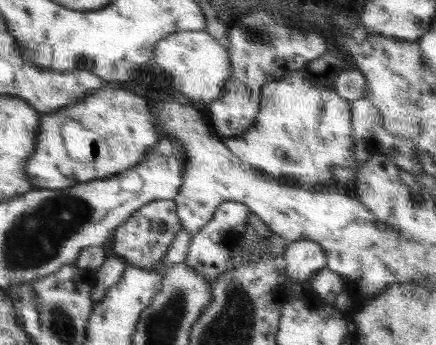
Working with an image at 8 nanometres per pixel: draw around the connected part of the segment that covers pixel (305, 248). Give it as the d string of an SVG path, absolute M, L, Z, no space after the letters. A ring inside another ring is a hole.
M307 239L287 243L282 257L285 261L282 274L301 283L310 280L327 264L327 253L321 244Z

